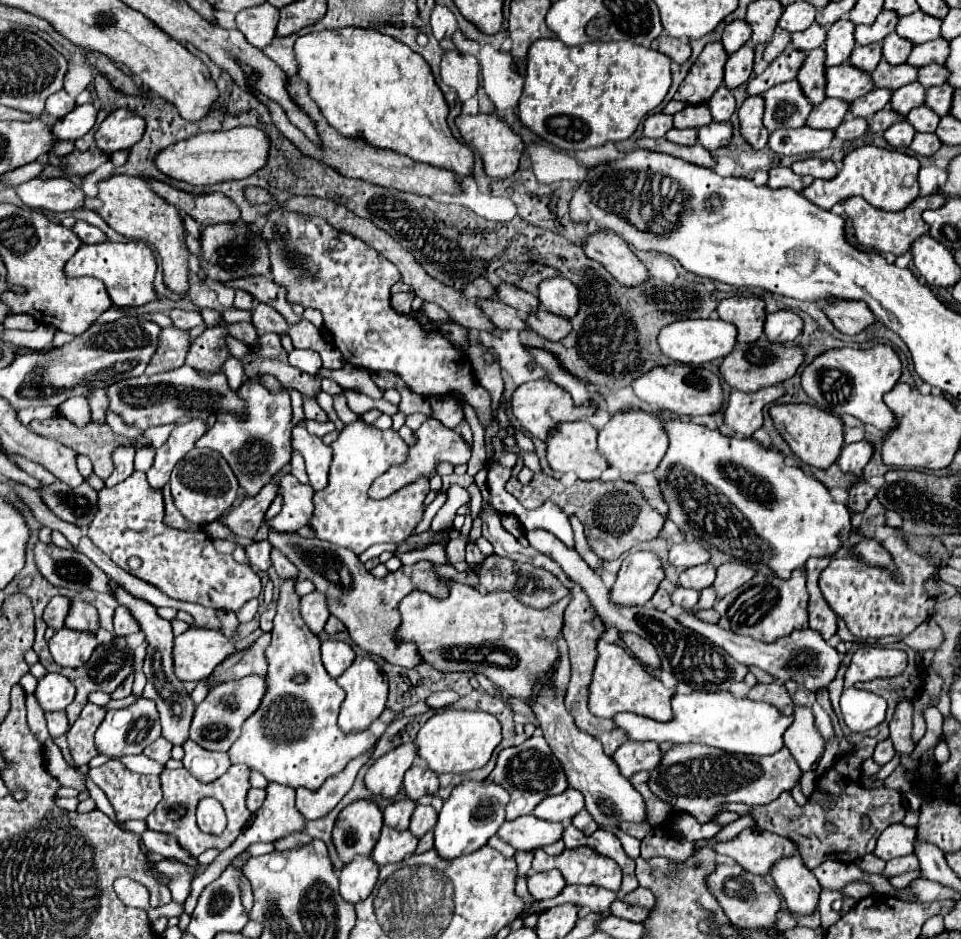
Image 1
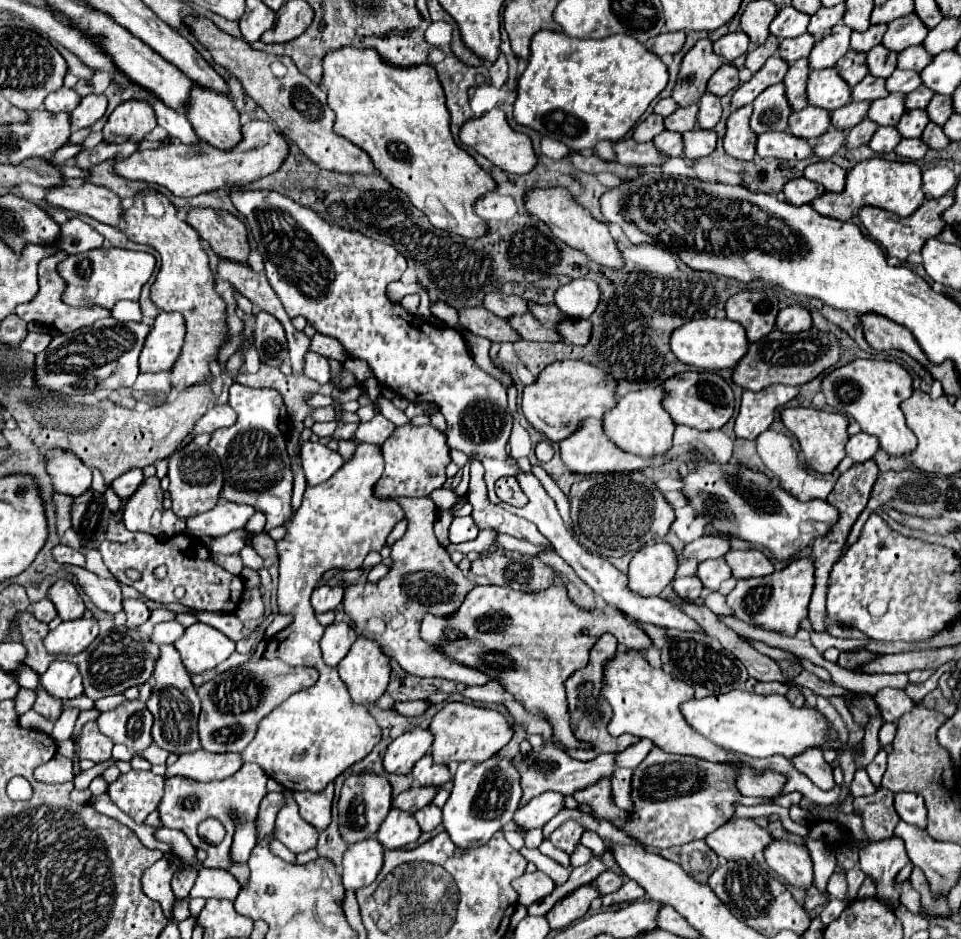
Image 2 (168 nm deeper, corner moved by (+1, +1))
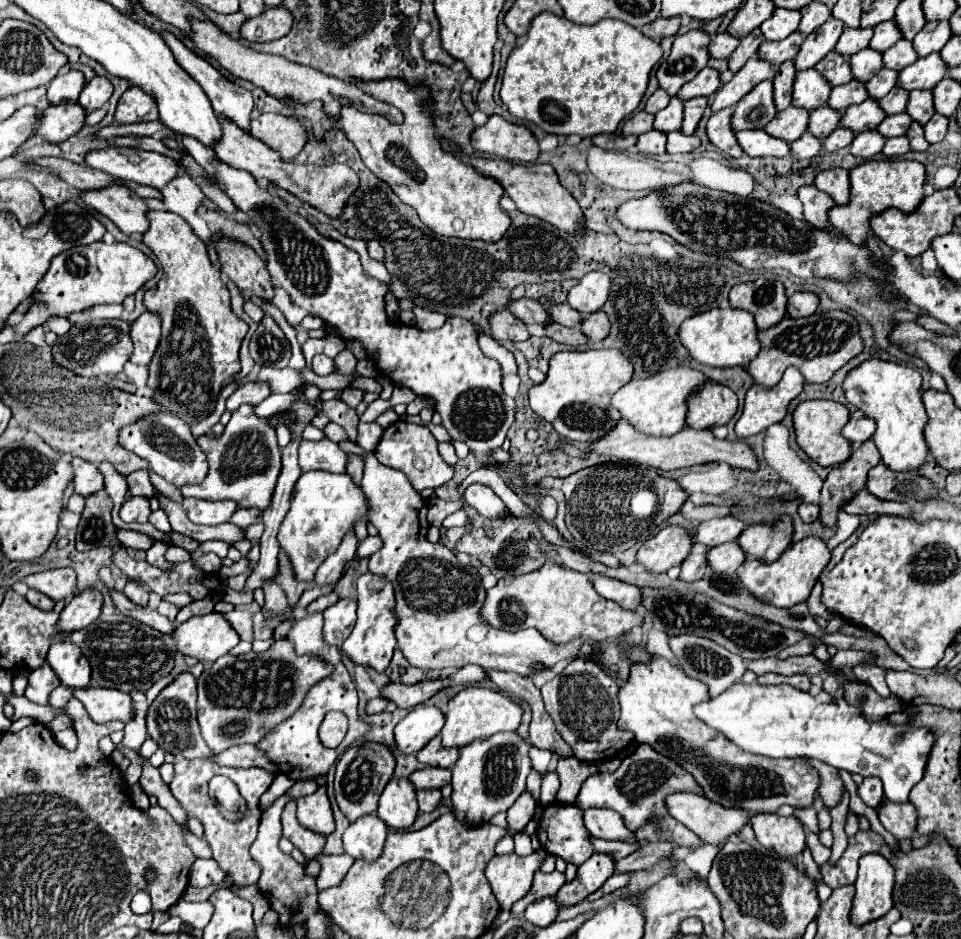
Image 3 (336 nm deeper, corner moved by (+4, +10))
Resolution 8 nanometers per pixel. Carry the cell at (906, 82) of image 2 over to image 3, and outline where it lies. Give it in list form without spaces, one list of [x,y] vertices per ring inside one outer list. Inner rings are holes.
[[[883,68],[881,72],[877,72],[877,74],[865,84],[867,96],[869,96],[871,100],[881,100],[881,96],[885,96],[885,94],[895,86],[895,82],[897,82],[897,72],[889,70],[889,68]]]

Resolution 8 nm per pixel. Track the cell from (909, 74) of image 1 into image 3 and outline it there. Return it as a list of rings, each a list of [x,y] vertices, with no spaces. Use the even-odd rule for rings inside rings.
[[[843,84],[843,86],[837,86],[831,90],[831,96],[827,100],[827,106],[833,108],[833,110],[839,110],[843,112],[845,108],[853,106],[853,104],[861,104],[865,102],[867,96],[865,96],[865,84]]]

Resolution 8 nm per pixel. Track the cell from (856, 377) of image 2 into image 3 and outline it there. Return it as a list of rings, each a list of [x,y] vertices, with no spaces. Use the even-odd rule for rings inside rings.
[[[871,358],[849,372],[843,390],[851,404],[875,418],[877,432],[873,434],[873,442],[881,460],[893,472],[917,472],[927,462],[929,446],[923,438],[923,428],[929,416],[921,402],[921,374],[915,368]]]

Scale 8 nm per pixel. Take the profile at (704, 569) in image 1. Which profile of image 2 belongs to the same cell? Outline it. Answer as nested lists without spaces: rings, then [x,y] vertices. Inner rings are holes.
[[[708,559],[698,565],[696,577],[702,581],[704,589],[708,591],[718,591],[720,583],[730,577],[730,569],[724,559]]]

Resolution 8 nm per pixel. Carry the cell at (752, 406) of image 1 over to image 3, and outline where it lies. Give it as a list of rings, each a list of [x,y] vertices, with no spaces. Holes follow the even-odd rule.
[[[787,368],[783,380],[773,388],[753,384],[745,396],[743,414],[735,424],[737,436],[743,440],[763,432],[771,424],[781,422],[791,400],[801,394],[803,384],[805,378],[797,368]]]

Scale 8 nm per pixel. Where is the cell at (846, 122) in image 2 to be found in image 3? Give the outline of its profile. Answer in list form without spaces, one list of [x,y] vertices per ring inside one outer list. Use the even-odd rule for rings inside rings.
[[[821,106],[821,108],[813,110],[813,112],[809,112],[809,126],[807,126],[807,130],[815,138],[823,140],[837,128],[839,120],[841,120],[839,112],[833,112],[829,106]]]

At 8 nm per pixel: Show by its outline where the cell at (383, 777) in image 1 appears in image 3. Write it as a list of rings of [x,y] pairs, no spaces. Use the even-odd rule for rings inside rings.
[[[415,706],[395,728],[401,752],[413,754],[435,738],[445,724],[445,714],[437,706]]]

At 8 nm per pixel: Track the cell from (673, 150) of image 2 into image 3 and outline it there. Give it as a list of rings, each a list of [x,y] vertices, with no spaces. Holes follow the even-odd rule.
[[[649,130],[637,138],[635,146],[643,154],[663,154],[665,152],[665,140],[667,140],[665,134],[661,134],[657,130]]]

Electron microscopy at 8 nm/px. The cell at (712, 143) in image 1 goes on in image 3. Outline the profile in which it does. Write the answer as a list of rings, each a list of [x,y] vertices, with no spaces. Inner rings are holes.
[[[669,132],[667,136],[667,154],[685,154],[699,148],[701,140],[697,136],[685,136],[681,132]]]

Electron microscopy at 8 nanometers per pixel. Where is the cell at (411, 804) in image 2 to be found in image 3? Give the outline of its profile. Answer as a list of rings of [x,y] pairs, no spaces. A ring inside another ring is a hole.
[[[425,768],[425,770],[413,772],[409,778],[413,780],[417,790],[441,788],[441,786],[451,782],[451,770],[445,770],[445,768]]]

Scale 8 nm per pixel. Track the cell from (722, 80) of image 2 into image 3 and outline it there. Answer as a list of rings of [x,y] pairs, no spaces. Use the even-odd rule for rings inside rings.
[[[703,68],[689,84],[685,84],[679,92],[679,100],[691,100],[697,96],[711,96],[719,88],[719,72],[713,68]]]

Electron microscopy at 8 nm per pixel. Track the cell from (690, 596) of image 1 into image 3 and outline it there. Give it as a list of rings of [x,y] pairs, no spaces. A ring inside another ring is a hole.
[[[689,554],[685,562],[681,564],[681,580],[683,582],[695,582],[705,574],[707,568],[707,556],[705,554]]]

